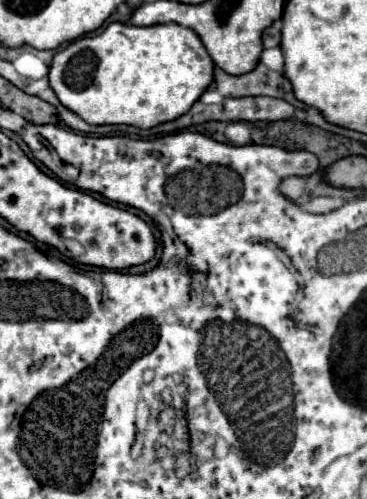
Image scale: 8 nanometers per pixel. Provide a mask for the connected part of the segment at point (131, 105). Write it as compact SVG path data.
M110 23L102 33L80 37L58 51L52 59L48 79L60 103L90 125L124 123L138 129L150 129L184 115L208 89L208 85L212 83L212 73L214 63L200 37L184 25L158 23L136 27L130 23Z

